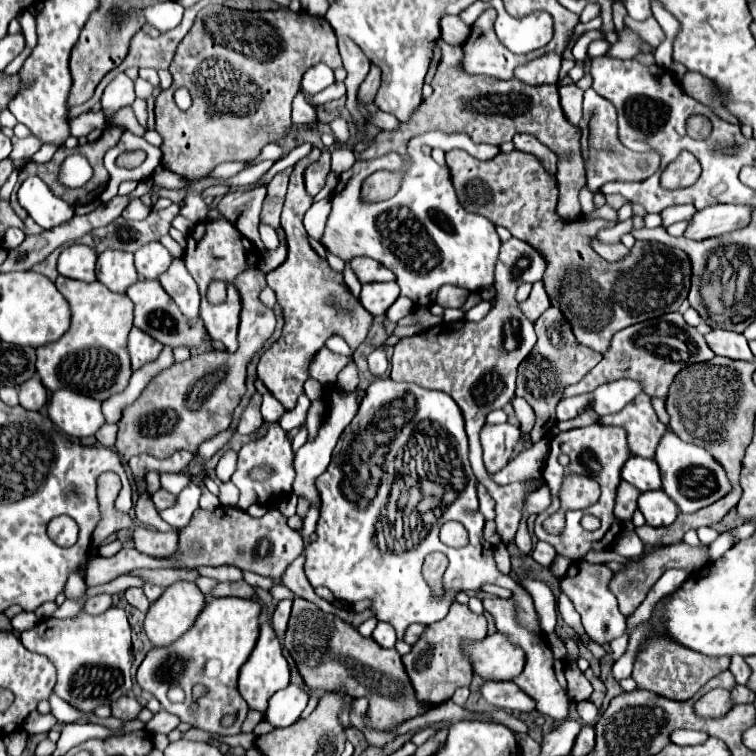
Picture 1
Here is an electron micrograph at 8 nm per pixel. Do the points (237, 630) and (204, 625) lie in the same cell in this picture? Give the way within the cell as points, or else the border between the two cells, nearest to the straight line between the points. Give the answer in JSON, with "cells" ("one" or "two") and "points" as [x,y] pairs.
{"cells":"one","points":[[218,618]]}

